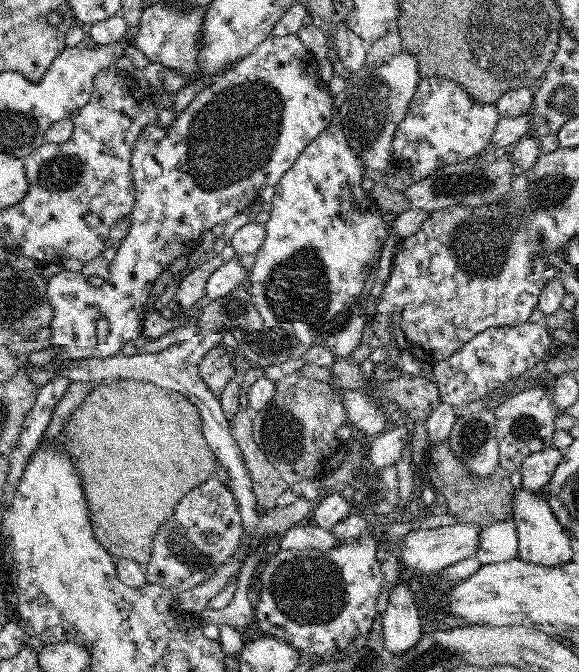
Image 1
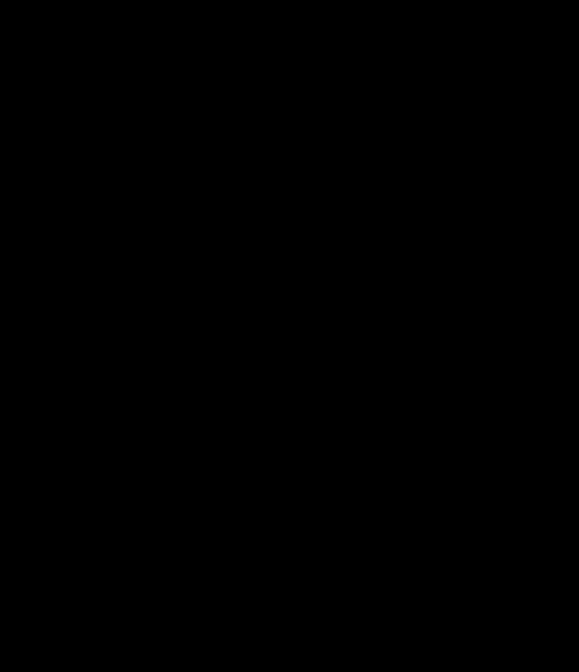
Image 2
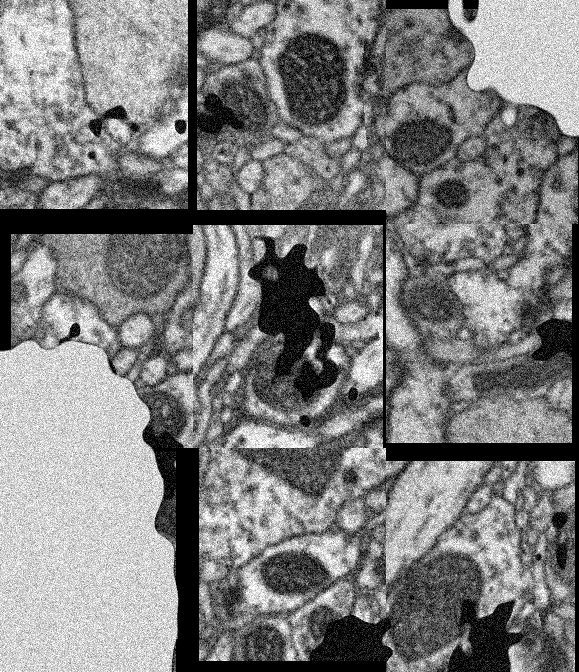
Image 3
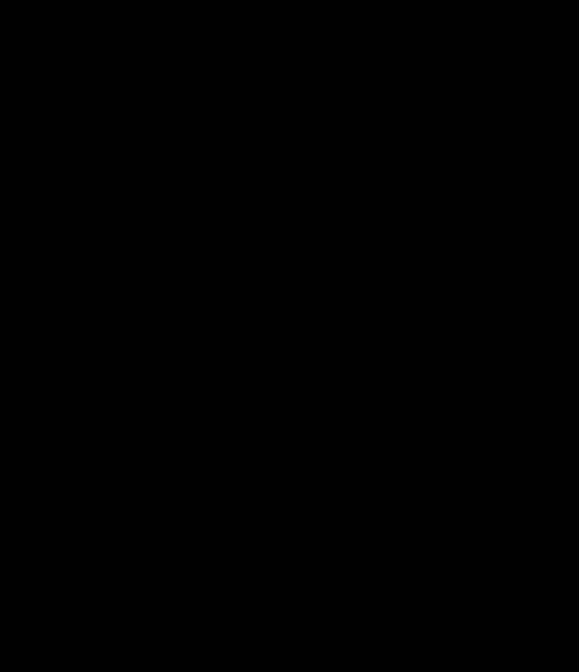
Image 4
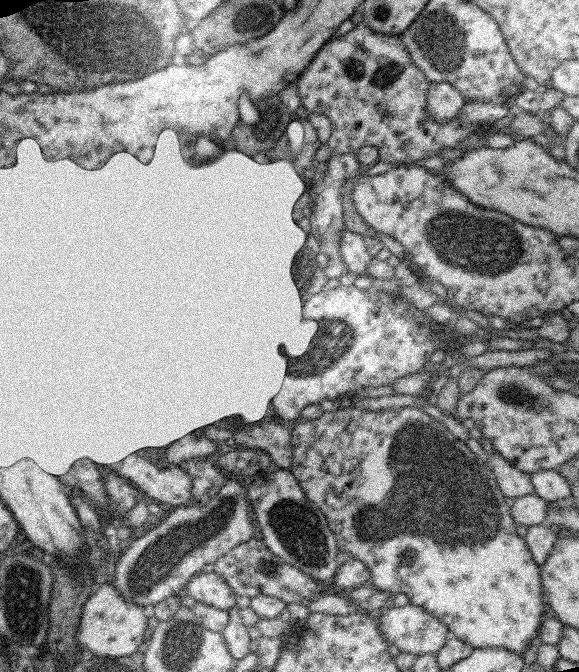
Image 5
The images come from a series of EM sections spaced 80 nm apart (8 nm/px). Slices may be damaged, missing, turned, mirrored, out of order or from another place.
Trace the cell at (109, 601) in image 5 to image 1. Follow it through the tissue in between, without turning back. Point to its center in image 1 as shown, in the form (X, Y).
(540, 539)

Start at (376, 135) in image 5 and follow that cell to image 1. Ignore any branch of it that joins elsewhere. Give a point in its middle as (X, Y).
(76, 191)

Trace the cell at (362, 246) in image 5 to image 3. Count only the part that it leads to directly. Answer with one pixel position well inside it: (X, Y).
(257, 16)

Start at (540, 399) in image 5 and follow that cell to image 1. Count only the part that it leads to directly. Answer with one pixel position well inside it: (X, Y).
(444, 126)

